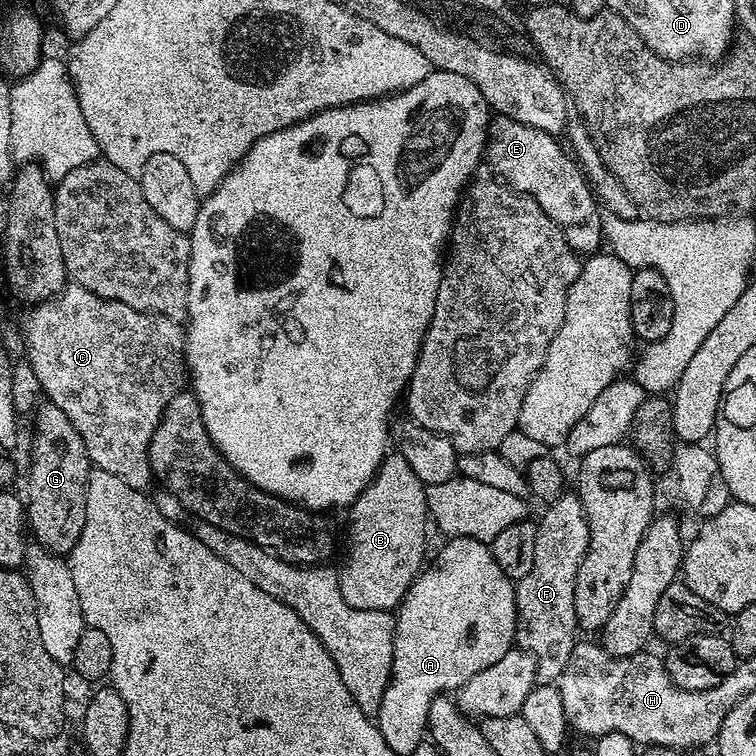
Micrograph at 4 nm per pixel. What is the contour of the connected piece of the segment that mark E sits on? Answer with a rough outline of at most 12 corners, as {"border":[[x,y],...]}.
{"border":[[488,122],[486,160],[576,253],[601,251],[602,208],[557,137]]}

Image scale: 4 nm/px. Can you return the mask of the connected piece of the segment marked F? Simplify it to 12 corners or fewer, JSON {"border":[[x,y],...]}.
{"border":[[579,495],[538,516],[534,566],[515,581],[516,644],[539,683],[578,642],[574,586],[588,552]]}

